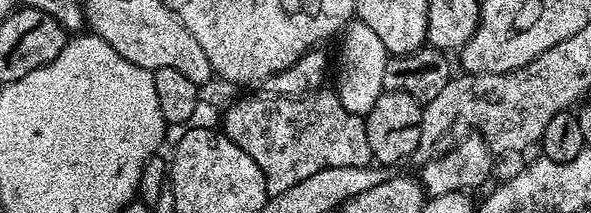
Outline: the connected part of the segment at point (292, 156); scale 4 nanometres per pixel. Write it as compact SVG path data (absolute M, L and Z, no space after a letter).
M331 89L299 96L240 98L228 106L222 133L258 164L269 195L279 196L326 168L366 166L373 161L364 118L350 112Z

